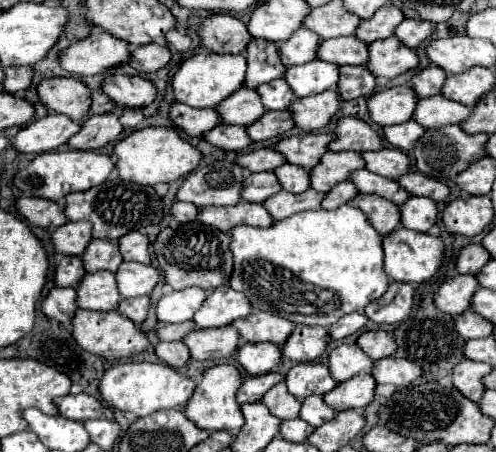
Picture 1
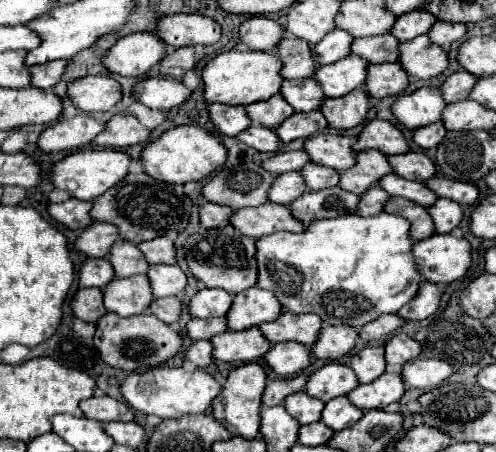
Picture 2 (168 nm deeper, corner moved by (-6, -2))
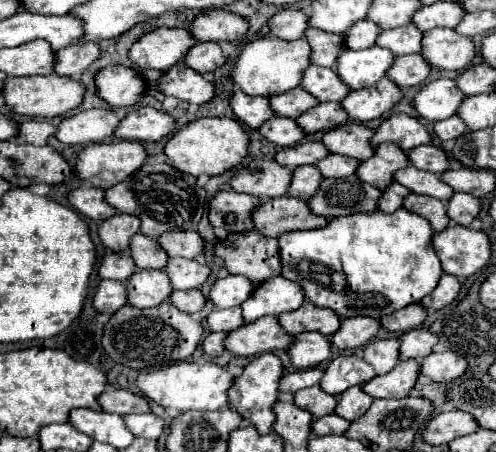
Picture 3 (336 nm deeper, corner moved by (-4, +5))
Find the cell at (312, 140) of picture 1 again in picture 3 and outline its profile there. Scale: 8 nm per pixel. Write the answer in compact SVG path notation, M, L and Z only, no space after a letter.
M346 122L342 126L336 126L332 130L326 130L322 136L322 144L332 154L350 156L356 160L366 160L372 156L374 148L370 146L370 136L374 130L366 128L358 122Z

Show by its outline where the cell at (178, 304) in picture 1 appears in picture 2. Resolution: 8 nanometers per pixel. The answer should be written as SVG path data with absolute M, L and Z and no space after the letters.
M202 289L190 301L192 317L224 317L232 305L232 295L224 289Z

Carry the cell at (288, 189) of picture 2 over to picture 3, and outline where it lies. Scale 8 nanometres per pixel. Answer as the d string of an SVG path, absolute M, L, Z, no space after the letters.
M298 166L292 172L292 182L288 194L298 200L308 200L318 190L322 176L316 166Z

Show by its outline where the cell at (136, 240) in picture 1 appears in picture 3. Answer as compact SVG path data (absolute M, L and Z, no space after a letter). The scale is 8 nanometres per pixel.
M186 230L186 232L164 232L158 238L160 248L166 250L168 256L182 256L182 258L198 258L202 256L204 244L198 232Z

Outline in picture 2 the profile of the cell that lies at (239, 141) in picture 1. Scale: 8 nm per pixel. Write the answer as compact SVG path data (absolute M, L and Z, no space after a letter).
M262 125L248 127L246 131L242 131L238 135L238 139L242 143L246 143L248 147L254 147L254 149L264 151L264 153L274 153L274 151L278 151L282 147L280 137L276 135L276 131L268 129L268 127L262 127Z

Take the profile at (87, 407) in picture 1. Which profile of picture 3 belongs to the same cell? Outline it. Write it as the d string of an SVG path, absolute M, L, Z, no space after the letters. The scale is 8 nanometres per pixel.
M106 390L104 394L98 396L98 404L102 406L103 411L121 416L148 413L146 398L132 394L128 390Z

